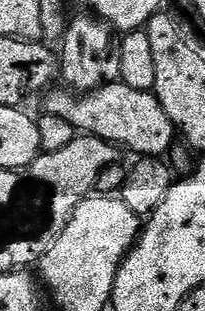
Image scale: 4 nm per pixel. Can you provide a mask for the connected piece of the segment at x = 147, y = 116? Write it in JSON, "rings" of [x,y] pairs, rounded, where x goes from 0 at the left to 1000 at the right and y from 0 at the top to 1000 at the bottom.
{"rings":[[[585,264],[507,270],[459,296],[410,302],[278,277],[215,299],[215,322],[215,370],[307,379],[346,392],[380,428],[478,437],[595,479],[634,476],[639,486],[673,489],[663,498],[688,508],[800,505],[800,489],[844,463],[844,437],[854,450],[834,379],[815,379],[795,341],[746,296],[639,289],[639,277]]]}

